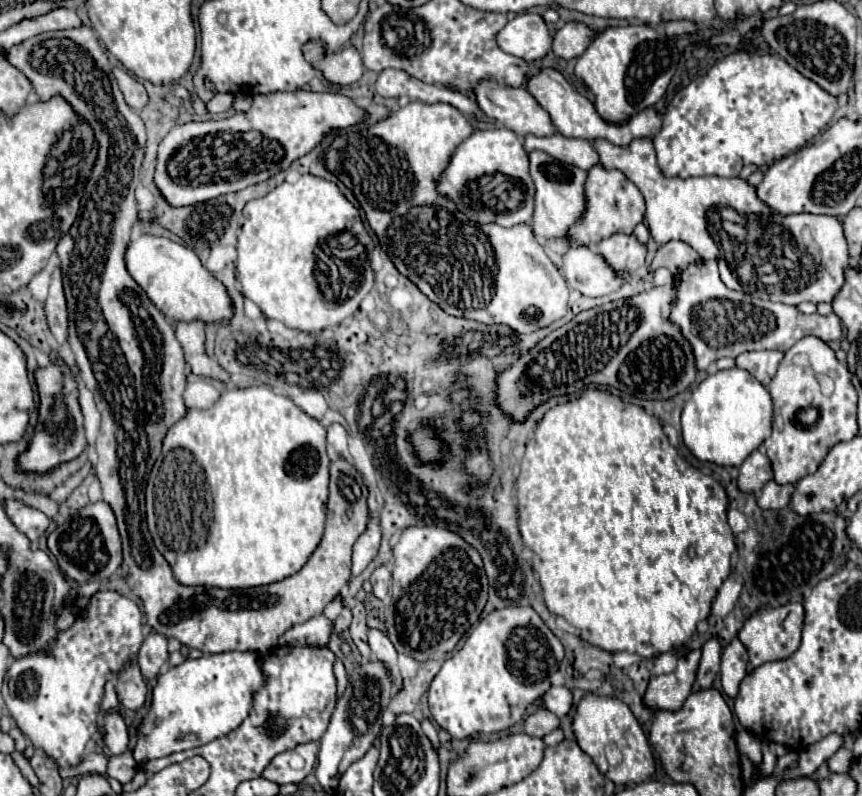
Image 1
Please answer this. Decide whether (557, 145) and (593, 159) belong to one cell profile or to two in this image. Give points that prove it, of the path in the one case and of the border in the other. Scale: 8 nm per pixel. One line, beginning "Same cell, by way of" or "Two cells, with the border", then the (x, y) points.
Same cell, by way of (566, 154)

